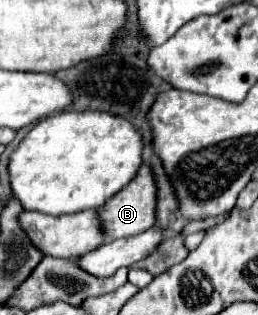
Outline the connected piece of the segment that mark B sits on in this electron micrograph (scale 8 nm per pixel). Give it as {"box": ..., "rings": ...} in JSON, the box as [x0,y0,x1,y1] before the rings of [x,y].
{"box":[101,165,157,239],"rings":[[[143,165],[139,175],[117,195],[113,195],[103,207],[101,207],[101,223],[105,229],[105,235],[109,239],[119,239],[119,237],[131,237],[139,235],[155,225],[155,213],[157,213],[157,185],[155,185],[155,175],[149,165]]]}

